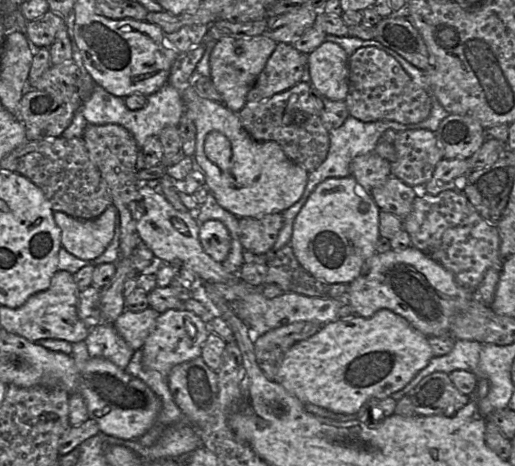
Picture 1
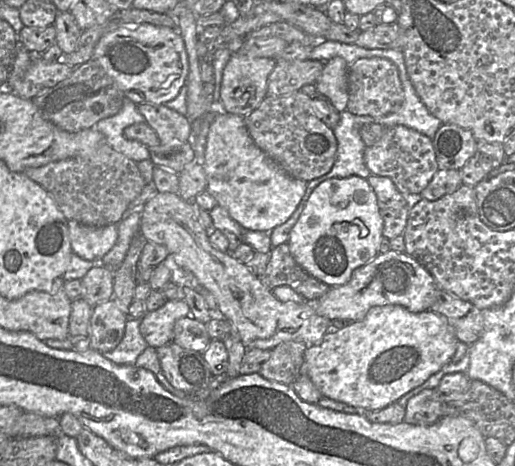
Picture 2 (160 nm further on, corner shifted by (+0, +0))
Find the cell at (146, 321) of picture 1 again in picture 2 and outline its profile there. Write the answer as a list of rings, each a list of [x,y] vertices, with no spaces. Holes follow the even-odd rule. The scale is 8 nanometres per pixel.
[[[184,299],[167,300],[153,312],[146,312],[140,319],[140,332],[148,346],[158,348],[173,340],[175,322],[190,315]]]

